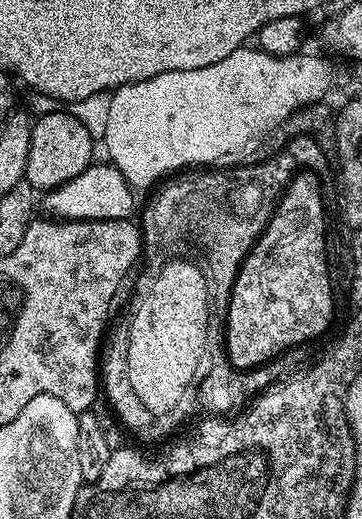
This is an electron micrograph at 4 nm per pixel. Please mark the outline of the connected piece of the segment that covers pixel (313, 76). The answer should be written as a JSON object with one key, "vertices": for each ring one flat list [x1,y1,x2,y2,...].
{"vertices":[[259,48,250,49,232,52,232,56,224,56,220,64,208,64,208,68,160,72,160,76,133,82,131,86,119,86,110,94,104,145,110,153,109,161,135,191,153,187,167,176,187,168,209,167,217,163,214,162,217,158,233,150,241,151,259,134,292,116,294,111,326,98,326,70,320,59,304,52,274,57]]}

